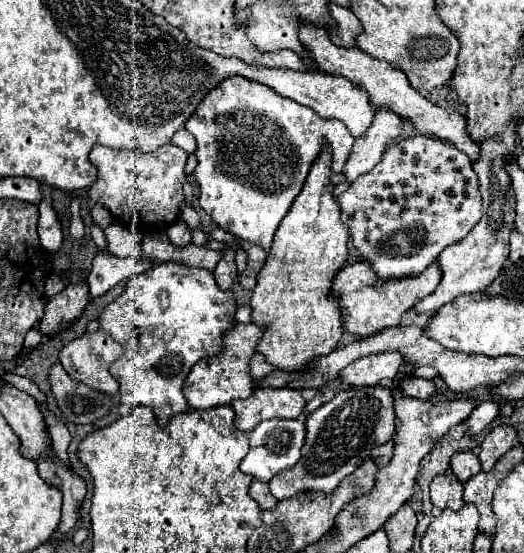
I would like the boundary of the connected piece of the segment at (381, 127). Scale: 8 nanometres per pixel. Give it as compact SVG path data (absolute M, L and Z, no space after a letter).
M378 109L370 129L364 133L364 137L358 137L354 141L350 157L342 169L346 181L352 183L360 175L368 173L382 159L386 147L396 141L402 131L404 121L400 121L400 117L388 113L388 109Z

